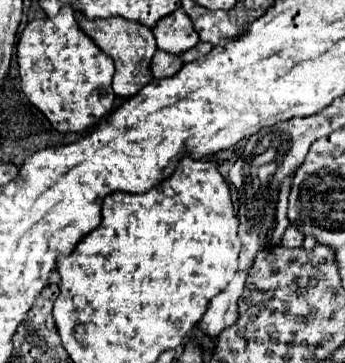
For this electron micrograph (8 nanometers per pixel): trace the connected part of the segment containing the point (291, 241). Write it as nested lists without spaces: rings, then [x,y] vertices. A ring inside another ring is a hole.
[[[289,225],[287,229],[285,229],[285,235],[283,235],[283,239],[281,239],[281,245],[283,247],[289,247],[289,249],[297,249],[297,247],[301,247],[303,245],[303,233],[295,227],[295,225]]]

